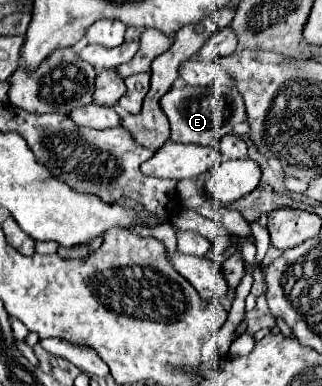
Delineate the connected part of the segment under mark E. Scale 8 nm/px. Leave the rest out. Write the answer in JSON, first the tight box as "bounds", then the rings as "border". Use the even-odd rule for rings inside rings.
{"bounds":[161,85,247,145],"border":[[[175,85],[167,95],[161,97],[161,107],[171,123],[171,141],[173,143],[195,143],[195,145],[213,145],[225,133],[233,129],[235,123],[247,119],[243,97],[237,89],[227,87],[191,87],[191,85]]]}

